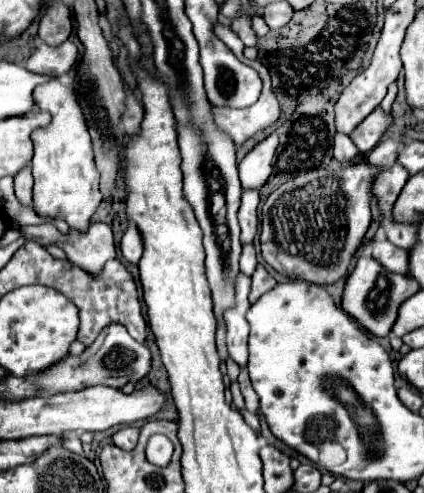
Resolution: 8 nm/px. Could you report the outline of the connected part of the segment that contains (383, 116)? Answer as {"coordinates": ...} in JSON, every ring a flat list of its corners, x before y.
{"coordinates":[[376,108,370,116,366,116,366,120,352,132,352,142,358,146,358,150,362,154,370,152,378,142,380,138,384,136,384,132,390,128,390,124,394,122,392,114,384,112,382,108]]}

